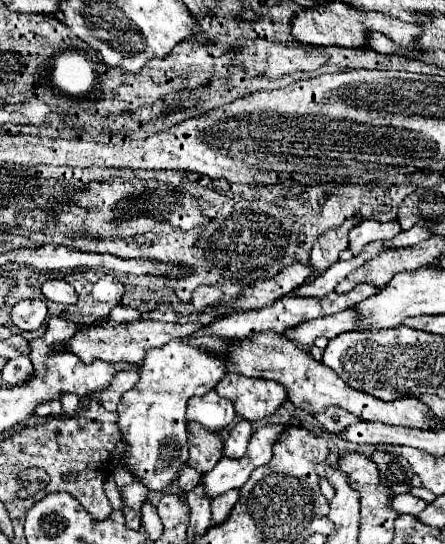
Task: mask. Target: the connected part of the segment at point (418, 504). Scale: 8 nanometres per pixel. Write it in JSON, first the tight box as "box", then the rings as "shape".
{"box":[391,494,427,516],"shape":[[[397,494],[391,498],[391,508],[397,510],[399,514],[411,514],[411,516],[419,516],[419,512],[425,508],[427,504],[421,498],[415,498],[413,494]]]}

